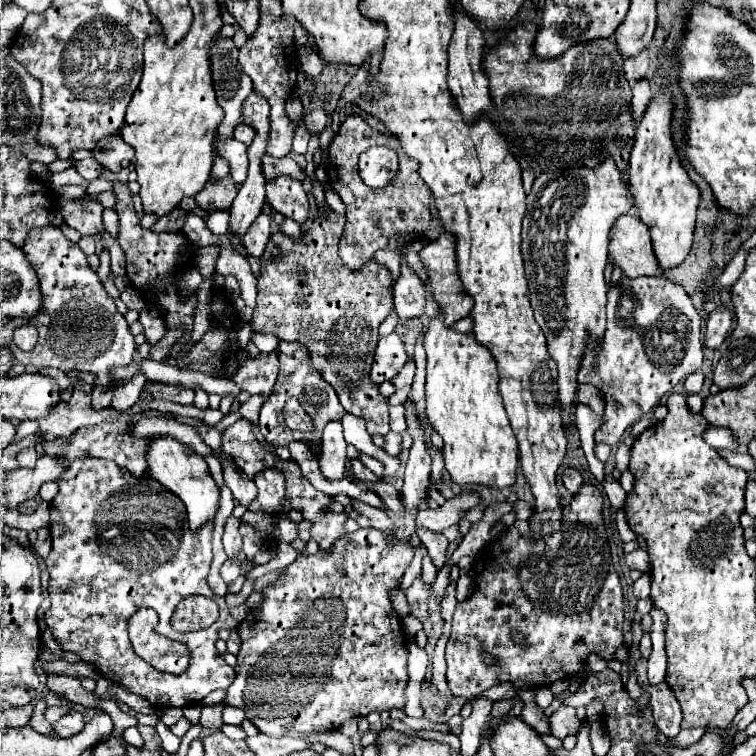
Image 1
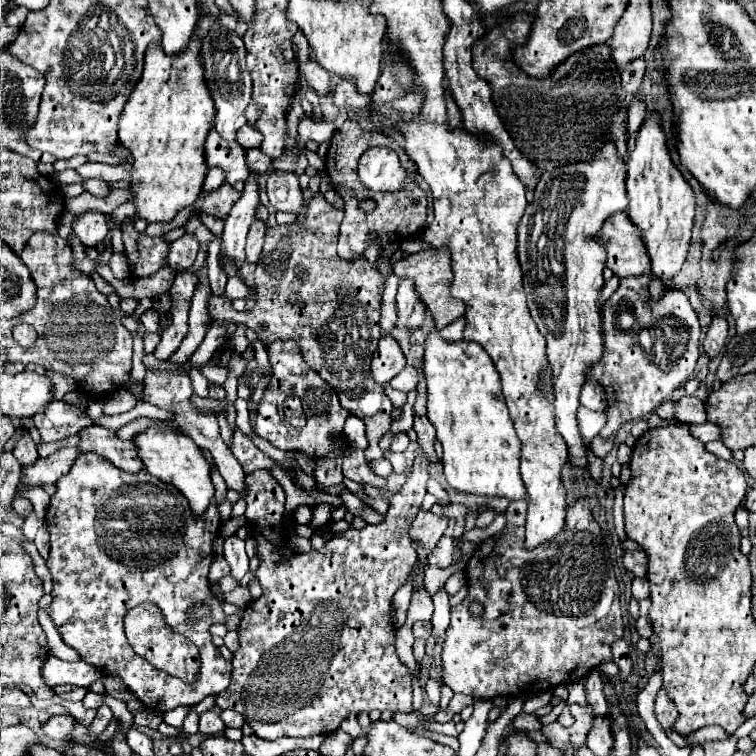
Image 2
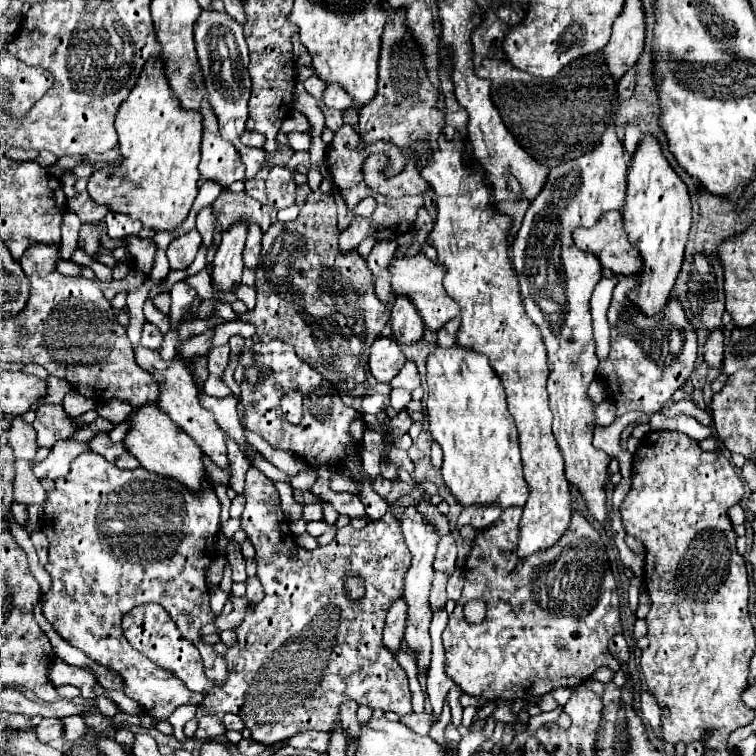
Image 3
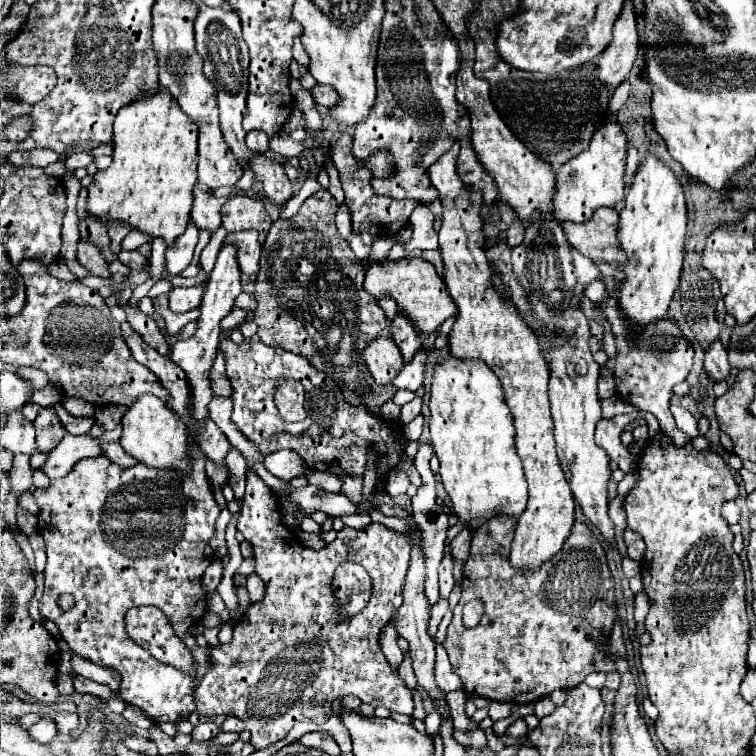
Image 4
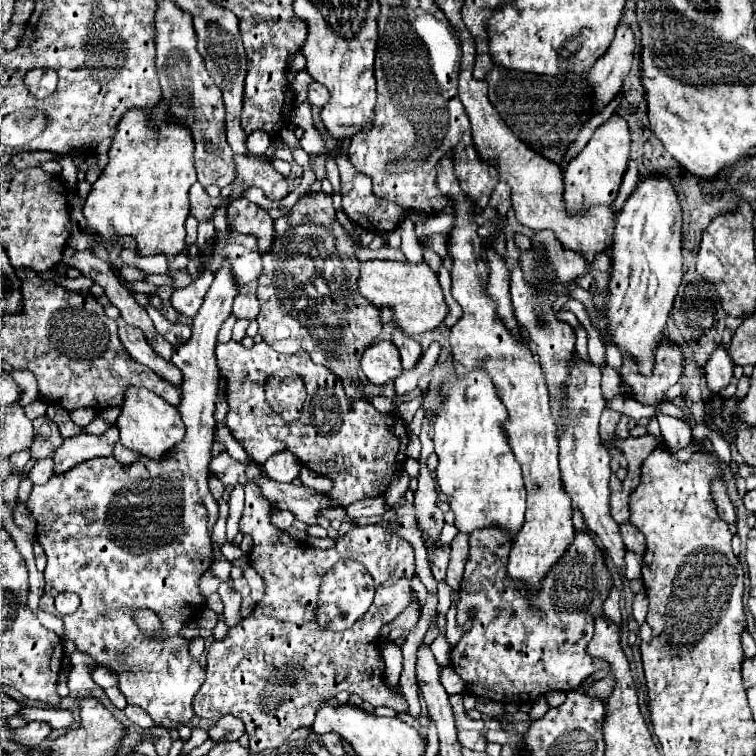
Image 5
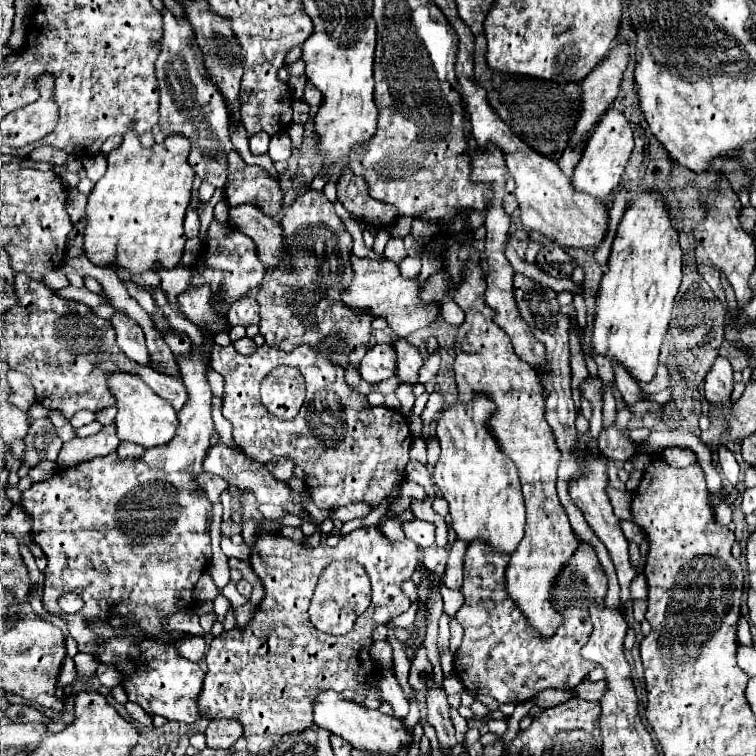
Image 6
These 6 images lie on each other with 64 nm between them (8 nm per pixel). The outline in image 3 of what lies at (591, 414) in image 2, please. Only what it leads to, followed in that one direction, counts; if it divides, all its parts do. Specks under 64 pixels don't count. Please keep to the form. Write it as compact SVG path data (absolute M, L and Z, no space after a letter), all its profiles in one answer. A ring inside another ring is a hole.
M604 400L600 406L596 406L596 426L612 424L614 416L616 416L616 404L612 400Z

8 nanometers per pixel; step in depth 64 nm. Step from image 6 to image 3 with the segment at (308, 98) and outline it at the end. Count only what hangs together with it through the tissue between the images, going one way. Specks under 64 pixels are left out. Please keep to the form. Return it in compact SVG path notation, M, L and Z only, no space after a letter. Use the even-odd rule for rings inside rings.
M332 84L324 90L322 102L324 102L328 108L336 108L336 110L344 110L344 108L348 108L348 104L352 104L350 96L346 96L346 92L342 92L342 88L332 86Z

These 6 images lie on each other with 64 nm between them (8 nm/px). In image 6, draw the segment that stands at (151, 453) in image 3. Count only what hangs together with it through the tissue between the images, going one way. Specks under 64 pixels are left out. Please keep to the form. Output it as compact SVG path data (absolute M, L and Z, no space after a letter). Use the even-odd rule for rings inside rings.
M114 372L108 376L108 388L116 400L116 434L122 442L134 442L134 444L142 444L144 448L154 448L154 446L162 446L168 444L178 428L178 418L174 408L170 408L170 404L166 404L166 400L162 400L150 386L144 384L144 380L140 376L134 376L130 372Z

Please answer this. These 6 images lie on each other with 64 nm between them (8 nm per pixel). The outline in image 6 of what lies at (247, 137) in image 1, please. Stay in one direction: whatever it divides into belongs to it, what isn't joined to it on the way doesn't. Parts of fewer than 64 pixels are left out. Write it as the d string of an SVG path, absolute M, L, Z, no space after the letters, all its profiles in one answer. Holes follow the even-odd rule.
M258 132L258 134L250 136L252 154L264 154L268 150L268 142L270 142L270 136L266 132Z

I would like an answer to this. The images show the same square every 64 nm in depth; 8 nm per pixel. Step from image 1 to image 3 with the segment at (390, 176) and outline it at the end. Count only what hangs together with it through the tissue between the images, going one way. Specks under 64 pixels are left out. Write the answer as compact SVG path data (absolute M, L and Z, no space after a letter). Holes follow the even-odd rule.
M398 8L398 10L394 10L394 16L384 26L382 50L380 50L380 62L378 62L378 92L376 92L374 100L370 104L366 104L366 108L362 108L362 112L358 114L358 134L362 140L362 148L374 144L376 140L394 144L396 148L400 148L402 156L406 158L406 166L398 176L384 178L382 168L388 162L386 156L382 156L382 154L370 156L364 164L364 176L366 176L366 184L374 192L392 196L392 198L400 198L406 194L424 194L430 188L428 182L420 176L420 166L426 164L428 156L418 154L414 150L414 144L418 140L428 142L430 148L436 150L440 134L444 134L448 140L452 140L456 134L460 134L464 144L468 144L466 110L456 102L454 94L446 94L444 96L446 110L438 110L438 106L436 106L438 94L440 94L440 88L432 86L432 82L428 80L428 72L424 66L424 54L422 54L418 42L414 40L410 28L406 26L406 10Z

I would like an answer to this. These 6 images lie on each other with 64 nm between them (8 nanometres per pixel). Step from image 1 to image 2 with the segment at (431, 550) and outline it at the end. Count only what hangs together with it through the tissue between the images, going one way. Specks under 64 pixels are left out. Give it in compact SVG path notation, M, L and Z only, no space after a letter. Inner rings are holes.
M442 536L434 552L430 554L430 564L436 568L448 568L454 558L454 540L450 536Z

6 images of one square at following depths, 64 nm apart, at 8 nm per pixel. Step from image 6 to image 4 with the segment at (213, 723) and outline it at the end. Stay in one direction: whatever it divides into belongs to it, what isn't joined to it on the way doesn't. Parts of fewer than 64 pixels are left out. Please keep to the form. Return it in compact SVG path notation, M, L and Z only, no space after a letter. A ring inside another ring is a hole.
M226 716L226 720L220 724L220 730L222 732L242 732L244 730L244 722L236 716Z

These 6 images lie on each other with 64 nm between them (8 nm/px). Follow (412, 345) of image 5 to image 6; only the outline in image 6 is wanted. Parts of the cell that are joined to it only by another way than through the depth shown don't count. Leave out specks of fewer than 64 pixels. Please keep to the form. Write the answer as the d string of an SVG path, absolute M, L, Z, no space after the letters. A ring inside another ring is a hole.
M398 340L394 344L394 350L398 354L398 360L396 360L398 378L406 384L416 384L418 382L418 370L424 362L420 352L412 344L408 344L406 340Z

